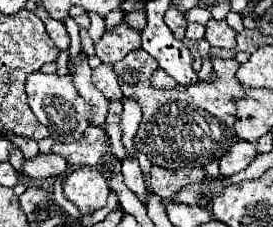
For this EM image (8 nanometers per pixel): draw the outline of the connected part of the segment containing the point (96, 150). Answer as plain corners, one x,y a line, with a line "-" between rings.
90,125
86,131
92,131
91,140
83,137
80,141
72,145
62,145
56,143
52,147
52,153
62,155
70,169
80,169
80,167
106,167
108,161
116,161
116,155
108,149
110,147
110,137
102,127

